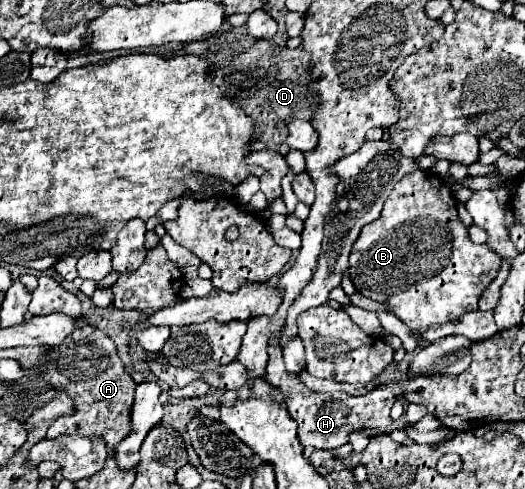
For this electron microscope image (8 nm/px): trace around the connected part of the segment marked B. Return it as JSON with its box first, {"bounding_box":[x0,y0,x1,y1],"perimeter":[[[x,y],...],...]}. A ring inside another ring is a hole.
{"bounding_box":[350,171,500,333],"perimeter":[[[414,171],[398,181],[384,203],[380,219],[362,229],[350,253],[350,279],[358,293],[388,305],[412,333],[422,333],[430,325],[442,325],[462,313],[476,311],[482,291],[496,279],[498,271],[500,257],[486,245],[470,241],[468,227],[458,217],[452,187],[432,171]]]}

